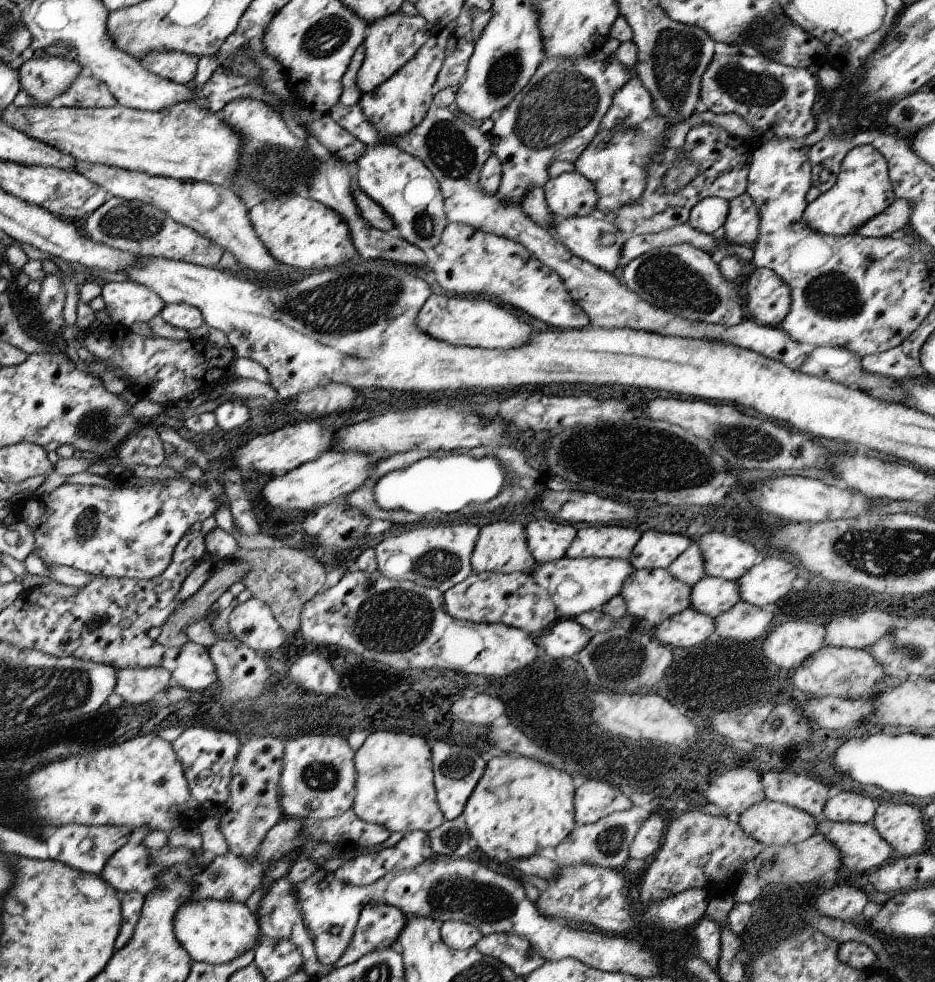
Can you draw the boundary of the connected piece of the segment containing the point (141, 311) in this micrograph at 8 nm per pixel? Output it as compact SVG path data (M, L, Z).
M107 282L101 286L101 298L113 326L123 330L133 322L147 324L165 306L155 292L135 282Z

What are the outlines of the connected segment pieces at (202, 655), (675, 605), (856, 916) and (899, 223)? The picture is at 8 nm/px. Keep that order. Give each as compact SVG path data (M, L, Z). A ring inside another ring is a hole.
M187 644L175 658L175 670L171 672L173 684L189 690L203 692L217 682L215 666L209 658L209 650L201 644Z
M633 570L633 574L625 578L623 590L619 596L625 600L627 616L645 620L651 628L657 628L659 622L665 622L665 618L671 618L677 612L691 606L689 592L691 592L691 586L675 580L667 570Z
M837 886L825 894L819 896L815 902L819 916L839 918L843 922L859 924L861 910L867 904L867 896L851 886Z
M895 198L887 210L883 210L877 218L865 222L865 226L857 230L857 234L867 238L891 238L909 224L911 214L913 214L913 204L905 198L901 200Z

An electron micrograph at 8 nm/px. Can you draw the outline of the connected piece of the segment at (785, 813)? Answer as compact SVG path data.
M761 800L759 804L749 806L739 818L737 824L743 830L743 834L747 834L749 838L753 838L755 842L761 842L765 848L767 846L785 846L785 844L799 844L807 838L811 838L817 832L817 818L797 810L793 806L781 804L781 802L773 802L773 800Z

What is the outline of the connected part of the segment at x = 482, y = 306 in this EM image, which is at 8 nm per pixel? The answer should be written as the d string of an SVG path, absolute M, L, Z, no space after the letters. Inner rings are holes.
M431 294L429 300L421 306L417 320L417 330L425 332L435 340L443 340L457 348L517 348L527 342L533 332L527 324L519 322L511 312L505 310L503 304L495 300L479 300L479 298L455 298L455 296L437 296Z

